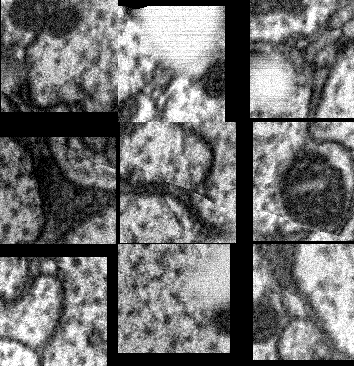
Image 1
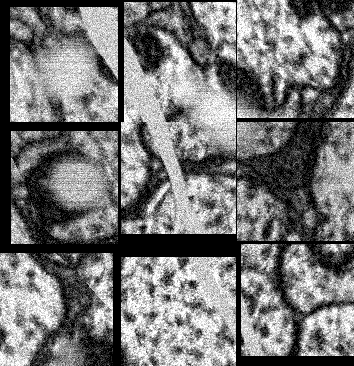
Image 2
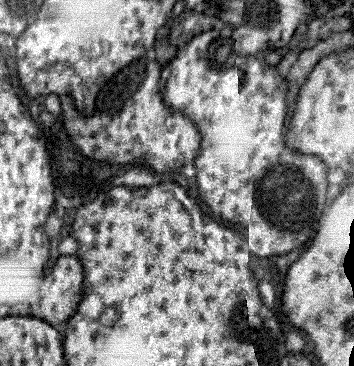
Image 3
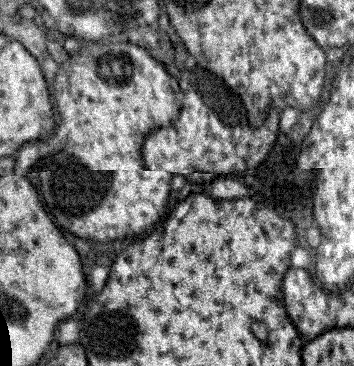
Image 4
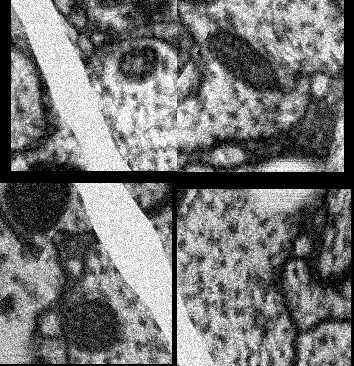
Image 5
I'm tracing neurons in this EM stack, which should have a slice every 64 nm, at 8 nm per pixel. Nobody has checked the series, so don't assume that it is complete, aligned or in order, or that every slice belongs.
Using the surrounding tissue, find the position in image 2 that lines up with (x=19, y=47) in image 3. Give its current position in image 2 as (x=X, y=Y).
(x=336, y=40)

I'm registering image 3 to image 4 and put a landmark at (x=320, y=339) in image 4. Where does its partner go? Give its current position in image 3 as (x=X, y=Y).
(x=45, y=326)

